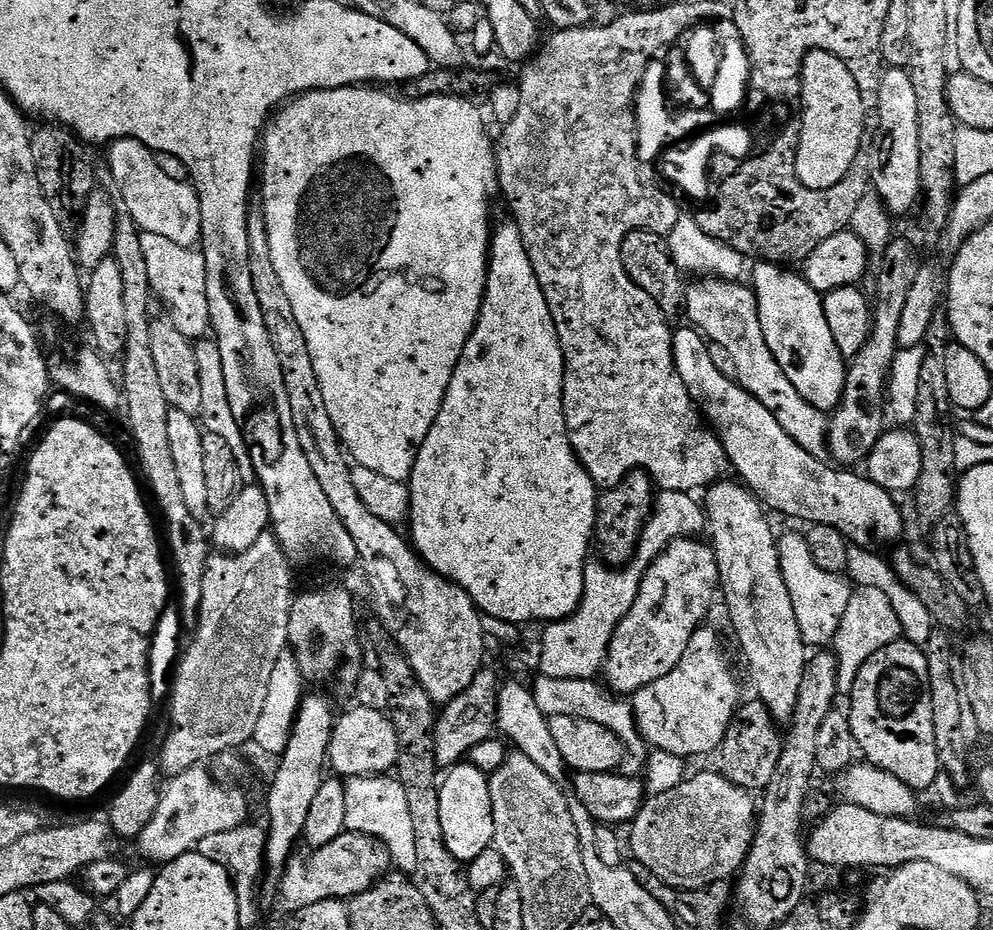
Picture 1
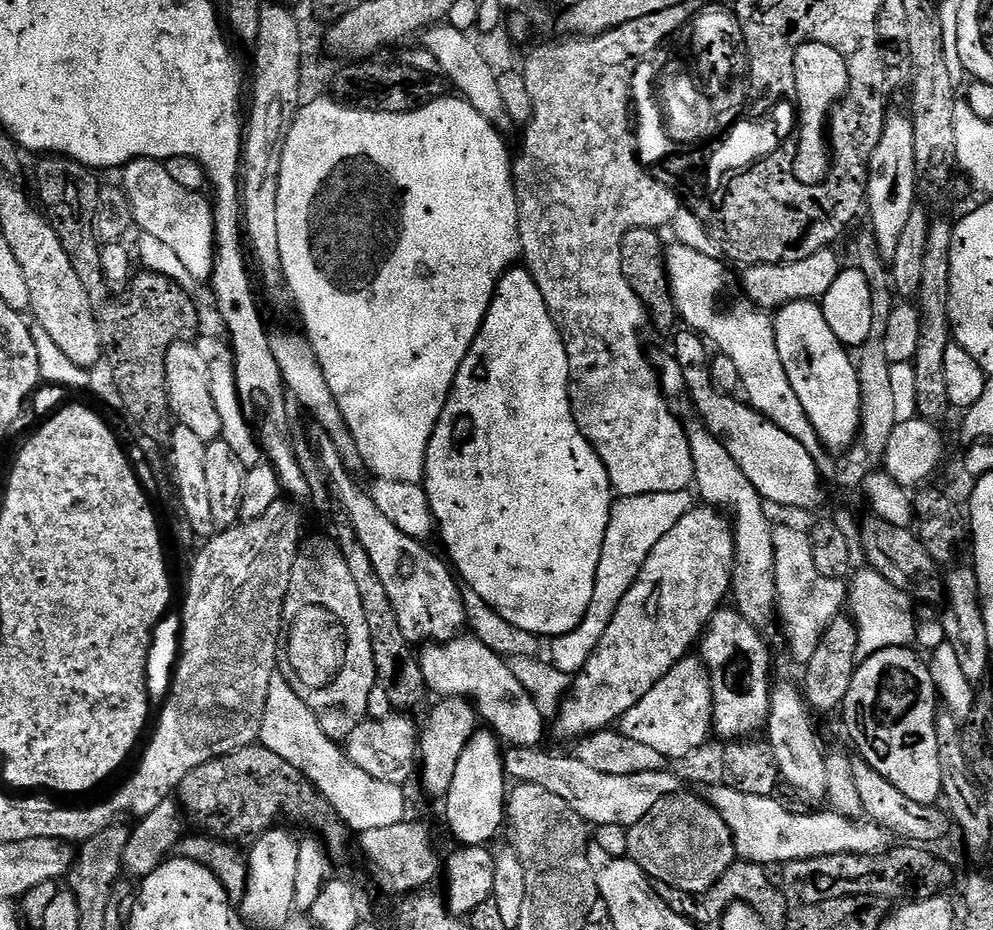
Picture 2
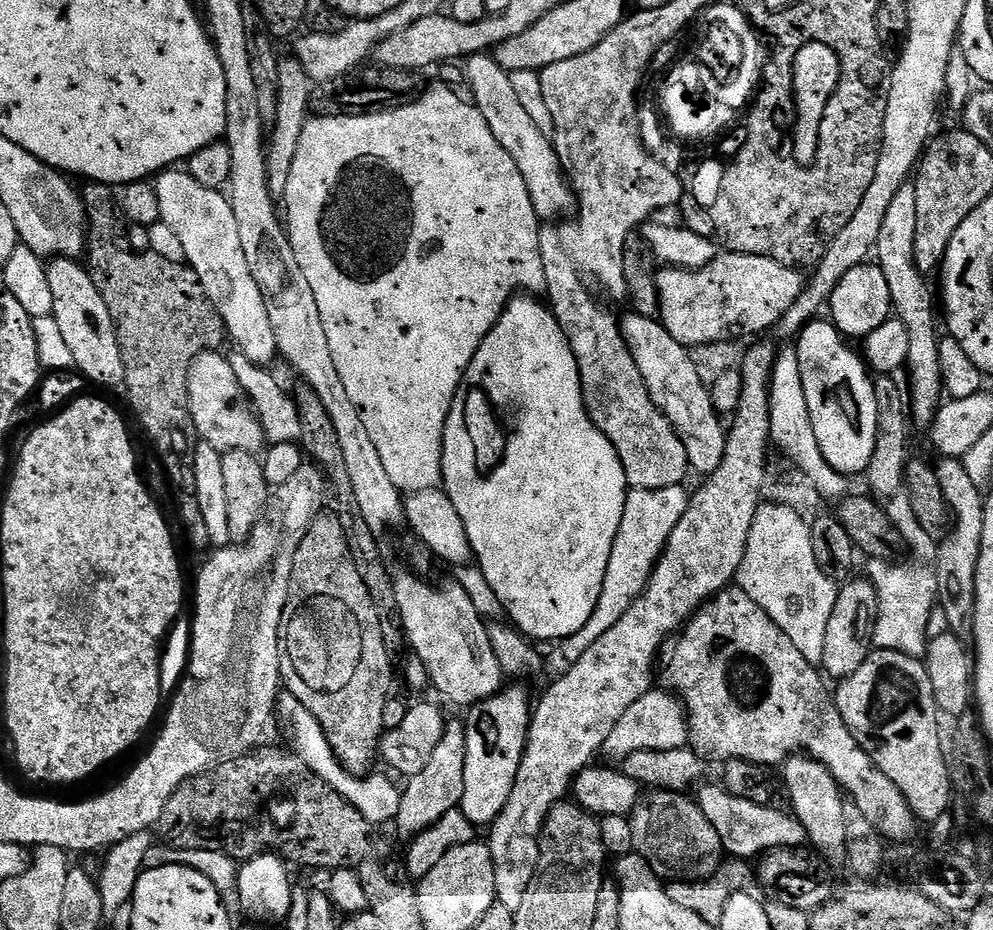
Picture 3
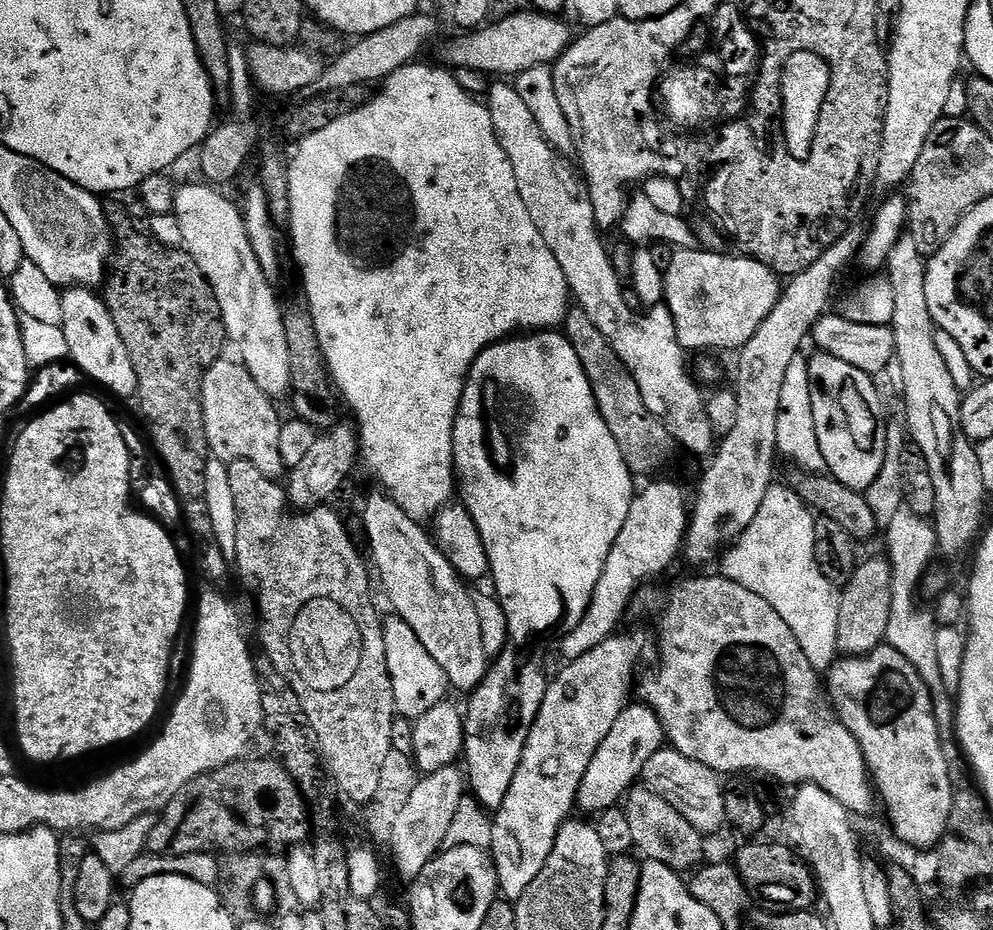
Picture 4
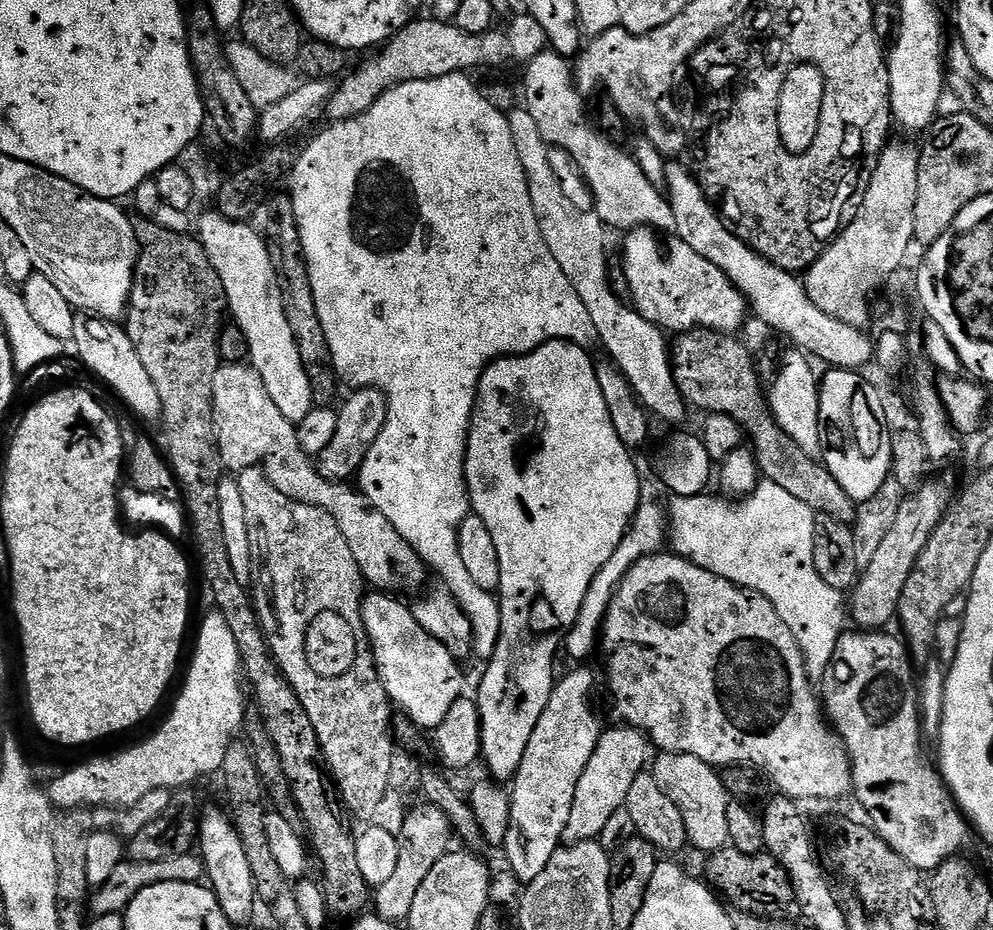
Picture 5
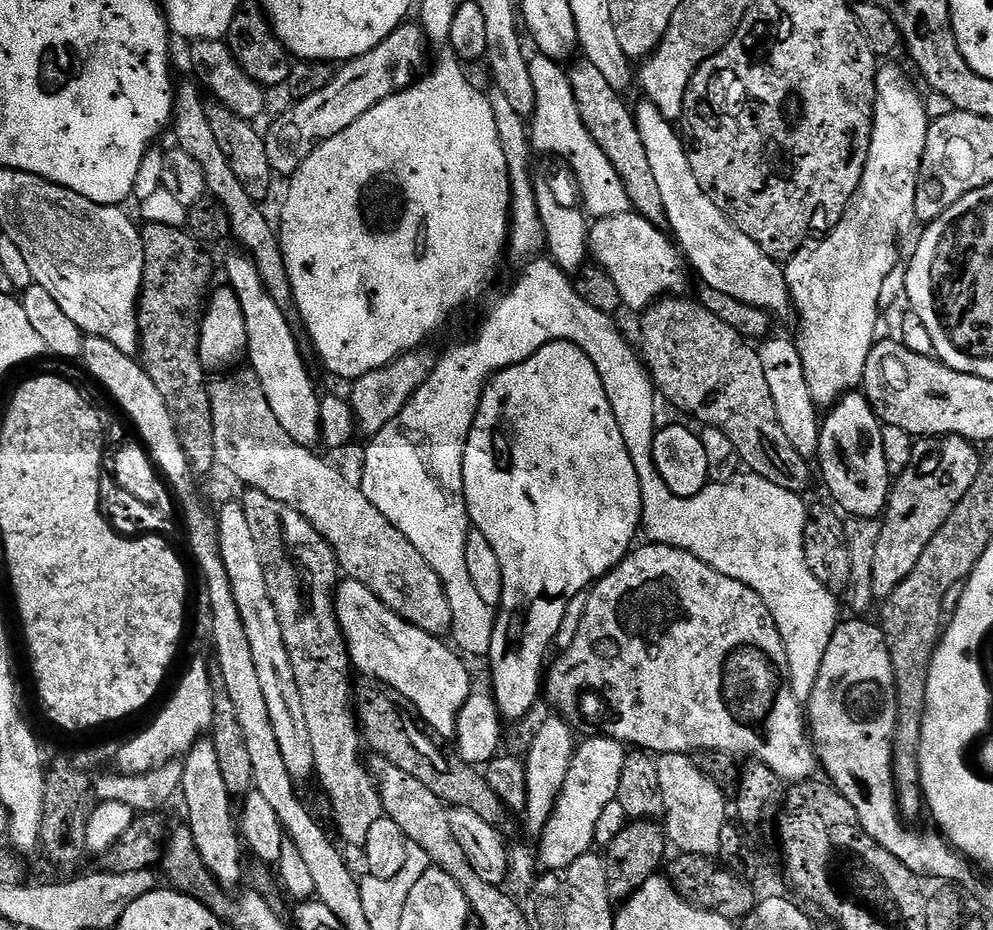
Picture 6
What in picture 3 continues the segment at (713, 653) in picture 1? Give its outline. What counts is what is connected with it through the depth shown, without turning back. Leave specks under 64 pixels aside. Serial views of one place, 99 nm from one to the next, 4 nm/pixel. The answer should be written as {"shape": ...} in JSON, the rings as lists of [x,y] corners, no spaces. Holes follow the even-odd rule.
{"shape":[[[649,690],[618,721],[618,726],[606,738],[602,756],[608,762],[623,762],[630,754],[638,754],[638,750],[674,750],[688,744],[688,717],[686,709],[671,691],[656,692]],[[616,760],[616,761],[612,761]]]}

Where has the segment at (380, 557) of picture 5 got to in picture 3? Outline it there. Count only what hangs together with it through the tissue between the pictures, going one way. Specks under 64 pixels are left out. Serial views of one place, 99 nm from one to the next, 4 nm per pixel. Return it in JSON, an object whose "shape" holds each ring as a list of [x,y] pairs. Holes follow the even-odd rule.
{"shape":[[[219,351],[204,352],[192,363],[188,371],[188,401],[190,402],[190,414],[196,427],[196,436],[201,441],[209,443],[221,454],[242,450],[253,454],[259,453],[259,448],[265,447],[266,441],[263,428],[253,413],[249,401],[246,399],[242,386],[239,385],[238,378],[235,377],[234,370],[227,355],[219,356]]]}

